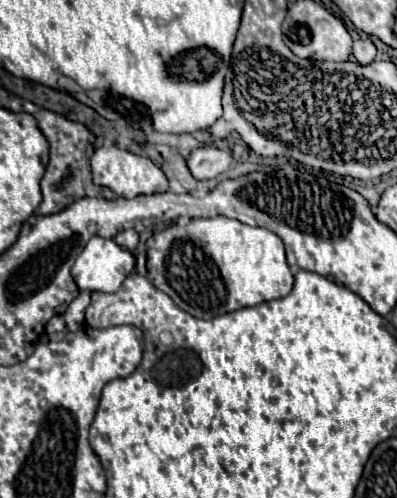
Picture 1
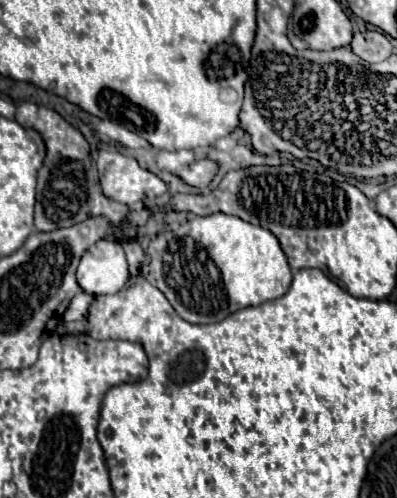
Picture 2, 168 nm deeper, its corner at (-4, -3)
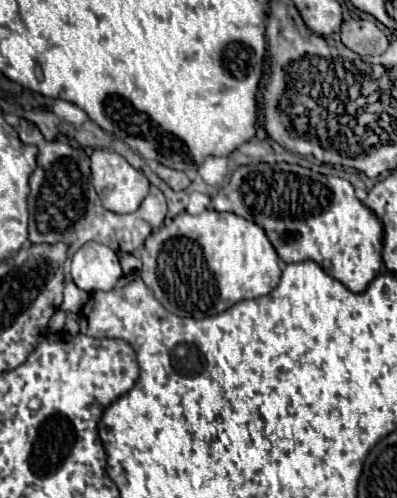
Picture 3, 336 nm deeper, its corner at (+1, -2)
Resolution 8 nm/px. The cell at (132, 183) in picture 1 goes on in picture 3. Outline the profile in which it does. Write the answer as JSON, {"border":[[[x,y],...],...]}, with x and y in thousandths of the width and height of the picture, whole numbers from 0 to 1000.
{"border":[[[242,299],[227,311],[227,323],[232,323],[232,367],[237,367],[237,380],[247,384],[247,392],[257,396],[257,412],[287,428],[343,424],[348,412],[358,408],[358,400],[378,384],[378,363],[353,343],[343,343],[307,311],[287,307],[277,299]]]}

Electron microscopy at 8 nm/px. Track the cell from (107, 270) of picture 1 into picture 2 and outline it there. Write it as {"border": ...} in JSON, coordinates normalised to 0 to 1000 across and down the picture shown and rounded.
{"border":[[[249,482],[224,494],[194,538],[199,574],[234,594],[300,586],[320,558],[320,522],[305,490],[290,482]]]}

